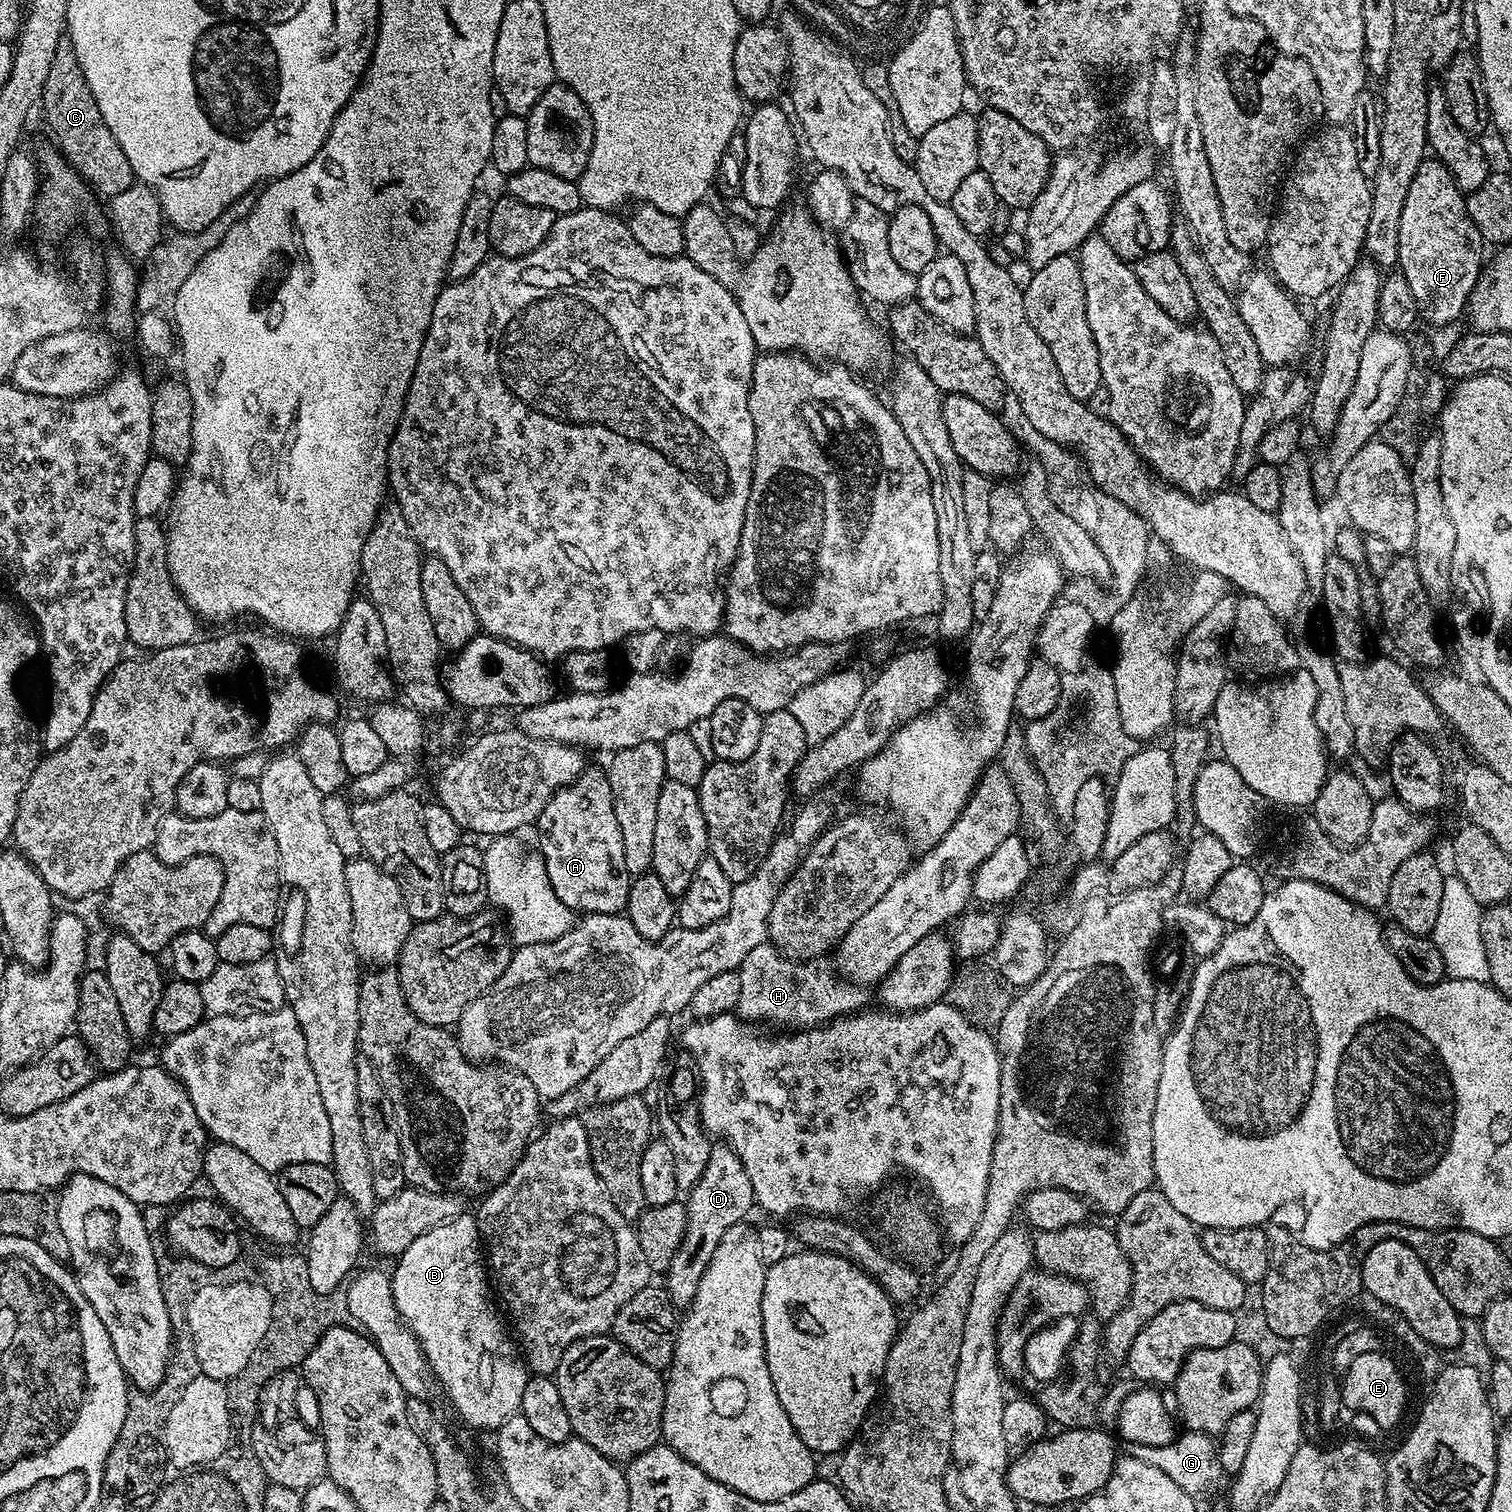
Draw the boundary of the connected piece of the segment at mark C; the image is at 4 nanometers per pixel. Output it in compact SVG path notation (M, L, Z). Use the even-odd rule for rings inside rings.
M71 39L58 42L58 51L54 54L54 62L50 62L50 74L46 78L43 108L48 128L56 139L55 147L97 197L117 196L133 184L130 162L126 162L122 146L118 146L114 134L110 134L110 126L106 126L102 110L98 110L98 102L94 102L94 94L90 94L90 82L86 82L86 74L82 74Z

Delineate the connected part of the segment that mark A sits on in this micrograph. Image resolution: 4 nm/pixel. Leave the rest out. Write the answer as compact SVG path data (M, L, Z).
M585 767L578 779L553 794L537 818L534 831L540 835L538 851L544 858L548 881L558 902L566 905L573 914L615 916L627 909L630 877L622 851L622 830L618 830L618 817L614 815L614 798L610 794L608 773L603 767Z

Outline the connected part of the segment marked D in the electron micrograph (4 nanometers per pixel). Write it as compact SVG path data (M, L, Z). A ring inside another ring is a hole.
M724 1142L713 1147L710 1160L706 1162L706 1170L702 1170L702 1178L698 1178L687 1196L686 1234L666 1273L668 1297L680 1310L687 1309L694 1302L694 1294L698 1294L698 1282L702 1282L702 1274L706 1274L706 1266L710 1264L710 1258L714 1258L714 1250L718 1250L722 1234L726 1234L730 1226L741 1223L747 1217L744 1215L754 1208L750 1174L746 1174L746 1166L742 1166L736 1153Z

